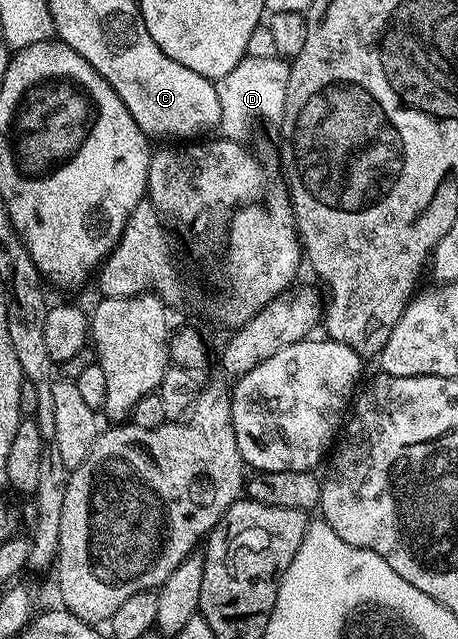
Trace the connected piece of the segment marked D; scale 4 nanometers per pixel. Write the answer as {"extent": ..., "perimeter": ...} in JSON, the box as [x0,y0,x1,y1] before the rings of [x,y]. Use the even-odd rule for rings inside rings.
{"extent":[214,55,288,144],"perimeter":[[[246,55],[229,74],[214,81],[217,98],[221,102],[219,130],[224,139],[245,144],[254,136],[259,126],[263,124],[271,128],[279,126],[283,120],[285,92],[288,90],[287,73],[276,74],[276,68],[280,64],[283,64],[280,57],[255,58]],[[258,68],[260,74],[257,74]]]}

